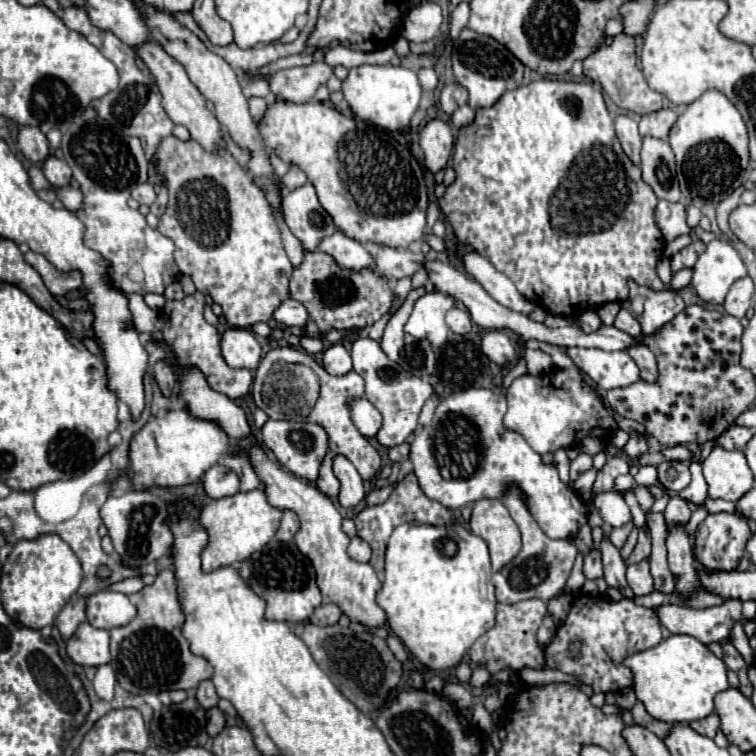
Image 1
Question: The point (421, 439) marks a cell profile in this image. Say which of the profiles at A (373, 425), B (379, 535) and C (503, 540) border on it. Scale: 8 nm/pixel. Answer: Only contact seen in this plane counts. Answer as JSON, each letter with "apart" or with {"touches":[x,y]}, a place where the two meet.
{"A":"apart","B":{"touches":[427,495]},"C":{"touches":[486,497]}}

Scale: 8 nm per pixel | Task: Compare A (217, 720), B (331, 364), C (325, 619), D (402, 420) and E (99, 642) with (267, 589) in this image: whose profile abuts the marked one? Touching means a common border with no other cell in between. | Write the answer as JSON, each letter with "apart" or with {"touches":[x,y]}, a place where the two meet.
{"A":"apart","B":"apart","C":{"touches":[314,610]},"D":"apart","E":"apart"}

